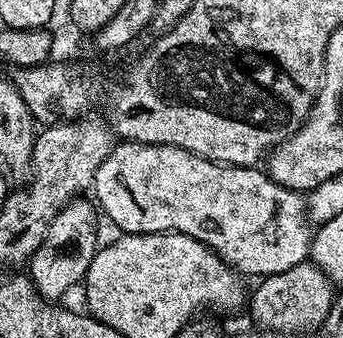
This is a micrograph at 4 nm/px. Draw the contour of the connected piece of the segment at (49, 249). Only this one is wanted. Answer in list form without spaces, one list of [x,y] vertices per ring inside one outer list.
[[[75,198],[71,204],[60,210],[60,214],[56,214],[56,218],[52,218],[52,226],[48,226],[44,242],[40,242],[40,246],[28,261],[28,275],[34,290],[46,302],[61,301],[61,296],[73,284],[81,285],[86,279],[86,271],[92,258],[98,253],[99,217],[96,215],[95,205],[89,199],[88,201],[82,199],[86,198]]]

